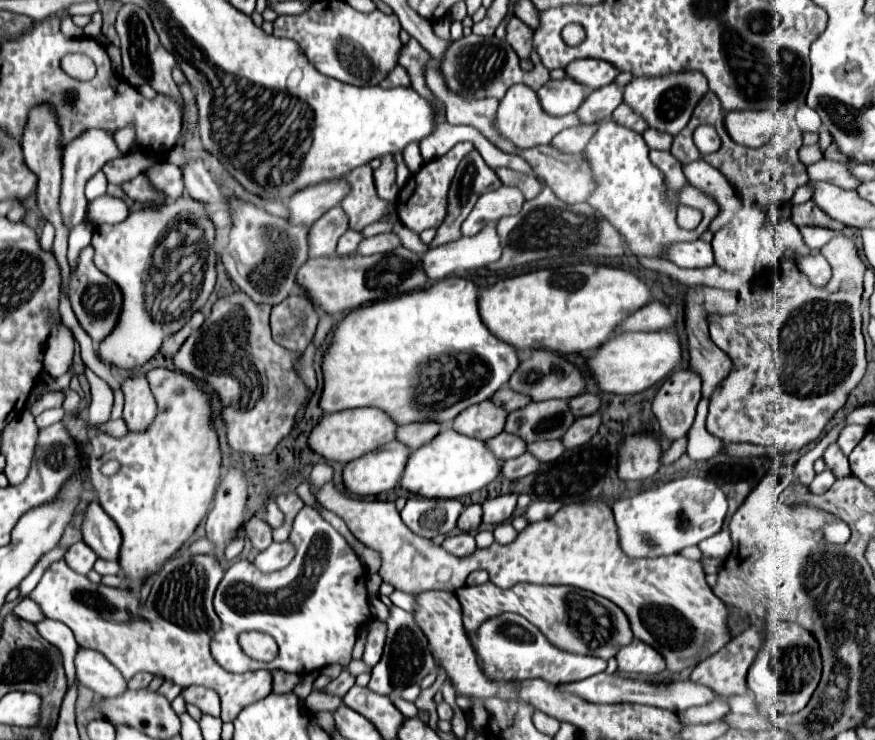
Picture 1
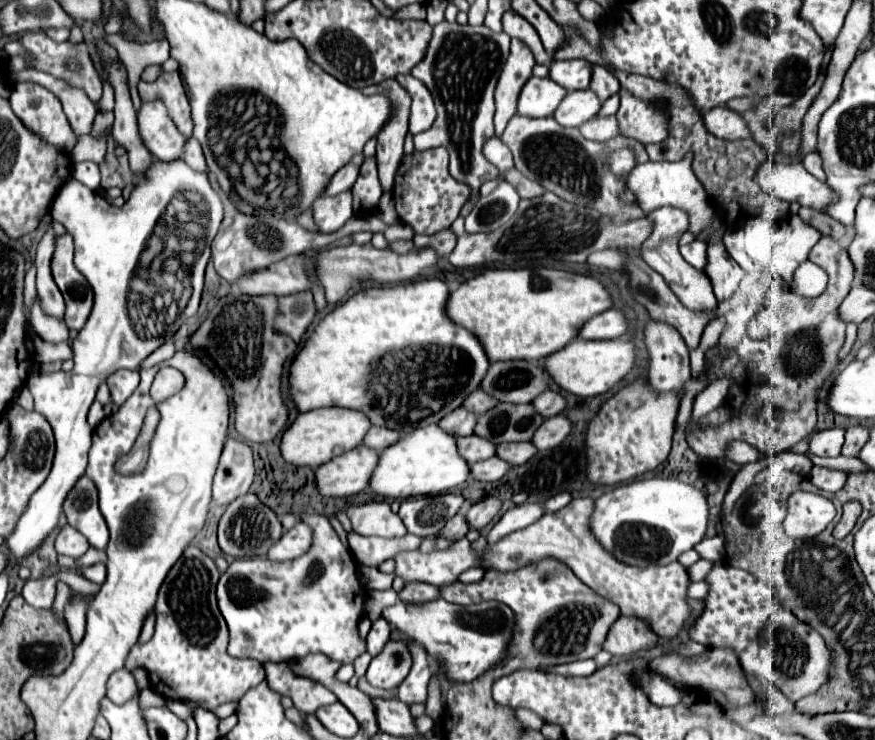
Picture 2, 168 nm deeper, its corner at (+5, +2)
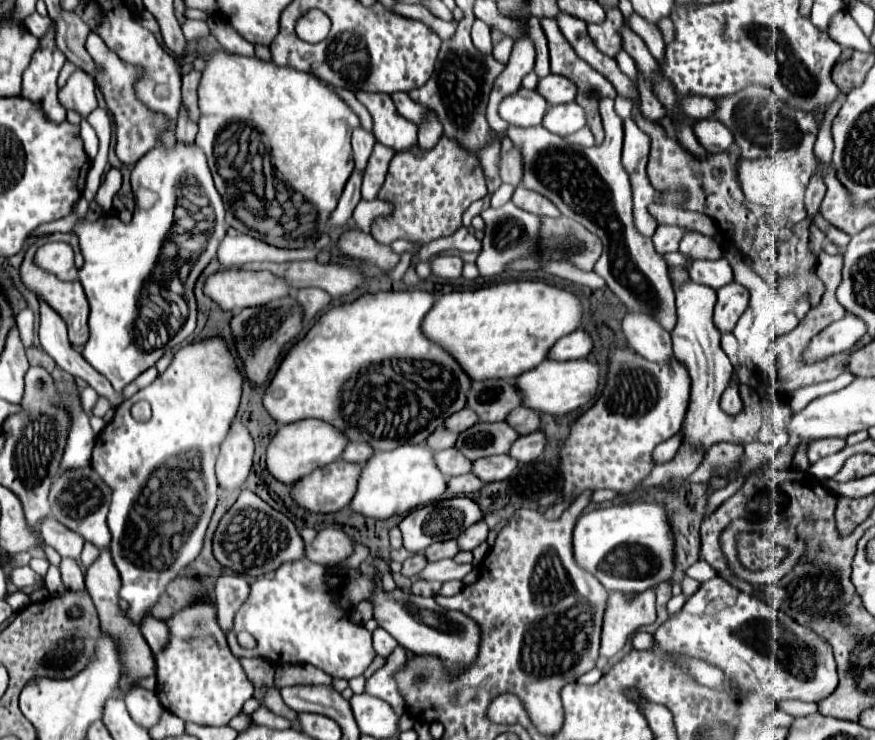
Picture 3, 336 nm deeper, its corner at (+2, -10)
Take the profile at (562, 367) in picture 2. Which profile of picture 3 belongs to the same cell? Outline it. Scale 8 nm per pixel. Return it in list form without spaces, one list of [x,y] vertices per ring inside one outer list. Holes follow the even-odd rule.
[[[546,360],[542,366],[536,366],[534,370],[522,374],[522,378],[516,378],[522,386],[522,394],[526,394],[526,406],[532,410],[538,410],[542,414],[566,414],[574,412],[582,406],[586,406],[598,390],[600,384],[600,366],[592,360]]]

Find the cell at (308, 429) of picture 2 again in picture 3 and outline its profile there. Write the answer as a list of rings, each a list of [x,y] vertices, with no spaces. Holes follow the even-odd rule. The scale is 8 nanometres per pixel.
[[[300,420],[292,422],[286,426],[280,426],[278,434],[272,438],[266,460],[268,460],[268,470],[274,474],[284,484],[294,484],[300,478],[312,474],[316,468],[326,466],[342,456],[342,452],[348,446],[348,438],[344,432],[336,430],[332,424],[322,422],[322,420]]]

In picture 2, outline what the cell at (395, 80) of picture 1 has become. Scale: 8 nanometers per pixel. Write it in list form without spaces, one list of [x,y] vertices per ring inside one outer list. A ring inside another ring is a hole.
[[[395,78],[363,88],[361,92],[367,96],[383,94],[391,98],[391,102],[395,102],[395,114],[391,114],[391,122],[387,122],[387,126],[383,126],[383,130],[379,130],[377,134],[377,154],[375,154],[381,186],[385,192],[389,192],[393,188],[395,170],[403,158],[403,140],[407,136],[411,98]]]

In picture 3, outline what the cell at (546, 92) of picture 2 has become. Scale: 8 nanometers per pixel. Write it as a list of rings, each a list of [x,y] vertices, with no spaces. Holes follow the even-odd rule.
[[[518,90],[518,94],[504,98],[500,106],[502,118],[512,126],[538,126],[548,110],[548,102],[536,90]]]

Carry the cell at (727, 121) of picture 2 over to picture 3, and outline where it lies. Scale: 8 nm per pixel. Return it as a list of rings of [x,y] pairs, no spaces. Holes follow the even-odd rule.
[[[700,120],[700,122],[696,122],[694,134],[706,150],[714,150],[714,152],[728,150],[734,142],[732,132],[720,120]]]

